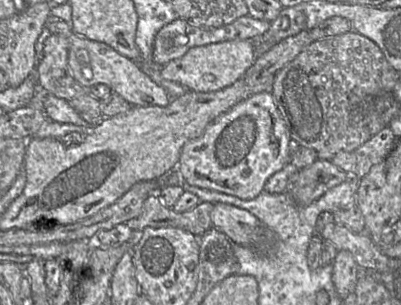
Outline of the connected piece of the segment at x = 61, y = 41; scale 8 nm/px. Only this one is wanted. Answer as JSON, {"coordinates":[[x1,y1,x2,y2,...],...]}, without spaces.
{"coordinates":[[51,34,44,43,43,59,38,67,38,83,50,94,70,101,87,91,73,77,68,63,69,41,65,36]]}

